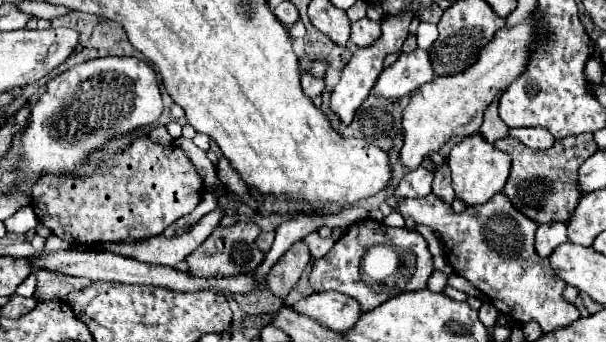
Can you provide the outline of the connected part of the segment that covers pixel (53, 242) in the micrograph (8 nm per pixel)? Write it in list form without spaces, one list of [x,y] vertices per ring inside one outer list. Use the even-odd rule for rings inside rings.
[[[50,234],[48,238],[46,238],[46,252],[56,252],[56,250],[66,250],[66,248],[72,248],[72,244],[68,244],[68,242],[64,242],[64,240],[60,240],[58,236],[54,236],[54,234]]]

